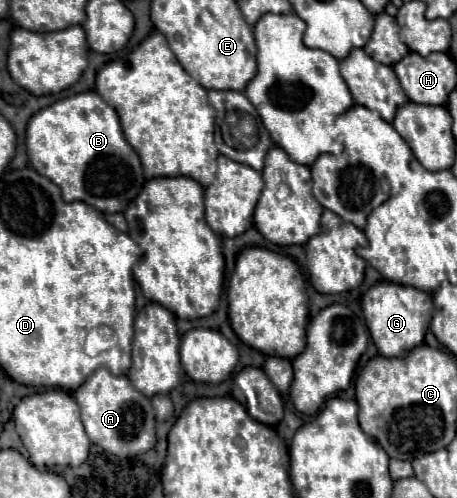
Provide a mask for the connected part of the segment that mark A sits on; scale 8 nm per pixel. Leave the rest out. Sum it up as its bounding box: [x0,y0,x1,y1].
[72,367,156,457]

